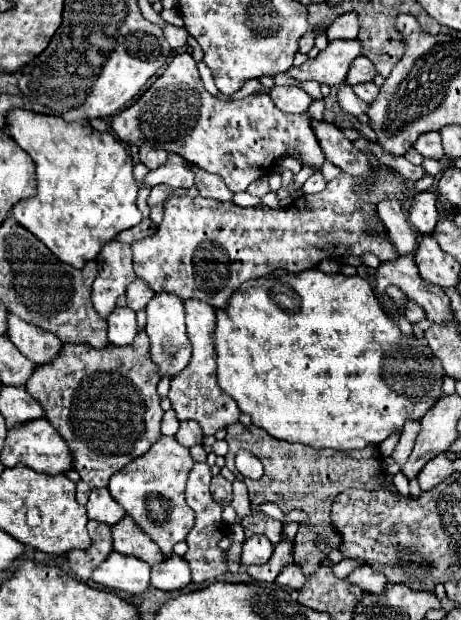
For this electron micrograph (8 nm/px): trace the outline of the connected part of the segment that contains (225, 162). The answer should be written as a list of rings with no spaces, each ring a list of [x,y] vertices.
[[[181,52],[173,56],[171,64],[167,70],[151,84],[151,88],[129,108],[125,108],[121,114],[117,114],[111,122],[111,128],[123,140],[125,144],[135,144],[135,146],[153,146],[153,148],[163,148],[165,152],[179,154],[187,162],[217,174],[223,178],[227,188],[231,192],[243,192],[253,180],[259,180],[261,176],[267,176],[273,168],[273,164],[287,154],[289,148],[295,148],[301,152],[301,158],[311,164],[315,170],[321,168],[325,154],[315,138],[315,132],[311,130],[311,120],[307,114],[295,114],[295,122],[281,112],[275,102],[271,100],[269,94],[255,94],[247,96],[241,100],[217,100],[211,96],[199,78],[197,62],[193,60],[191,54]]]

